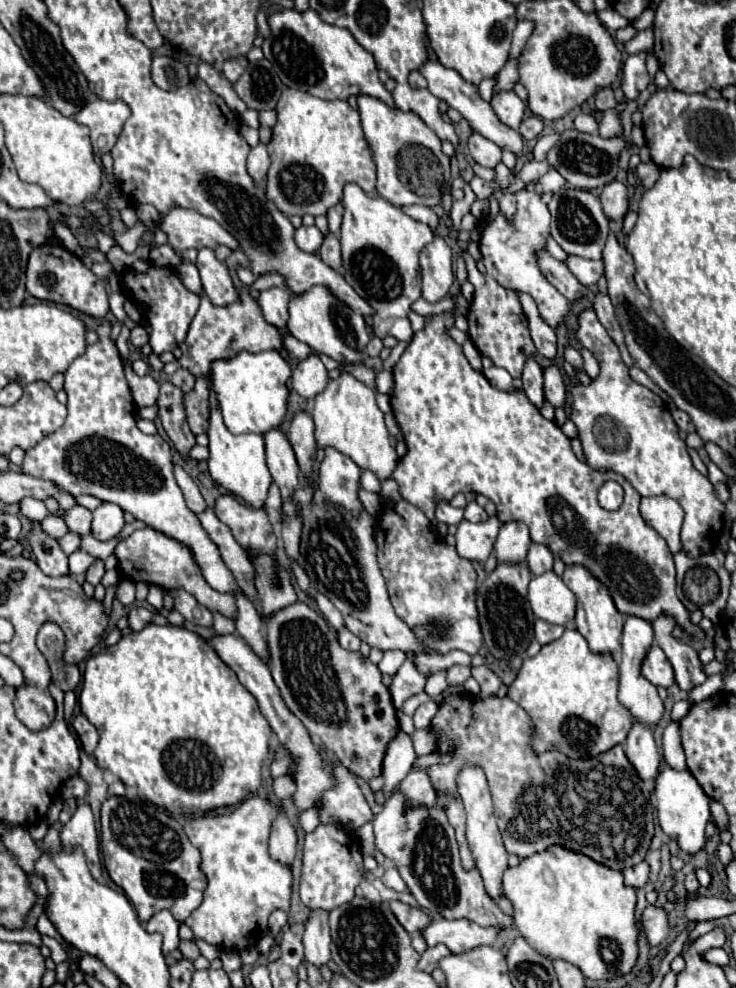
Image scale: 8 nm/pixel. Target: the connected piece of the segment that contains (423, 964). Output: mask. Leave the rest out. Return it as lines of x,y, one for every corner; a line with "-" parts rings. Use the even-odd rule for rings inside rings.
443,944
433,946
433,948
427,948
427,950
421,954
421,960
419,960
417,968
423,970
423,972
433,972
433,970
437,968
439,958
443,958
443,956
447,956
447,954
451,954
451,952
449,952
449,948
443,946

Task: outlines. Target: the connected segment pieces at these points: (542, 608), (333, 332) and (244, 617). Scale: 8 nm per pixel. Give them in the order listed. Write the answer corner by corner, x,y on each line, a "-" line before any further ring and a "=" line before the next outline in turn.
555,572
533,576
527,598
537,618
559,626
573,624
575,594
563,584
563,580
=
315,286
301,296
293,296
289,302
289,332
309,344
317,354
327,354
337,362
363,362
365,346
369,342
369,334
365,330
365,320
361,314
355,314
347,304
337,300
327,288
=
103,322
97,328
99,334
99,342
93,346
87,346
85,354
81,354
79,358
75,358
75,362
67,368
65,372
65,392
69,396
67,400
67,418
65,424
53,432
51,436
47,436
45,440
41,440
35,448
25,452
25,462
23,462
23,472
31,474
35,478
43,478
43,480
51,480
61,484
67,492
71,492
73,496
77,494
91,494
103,502
113,502
119,504
125,512
131,512
137,520
145,522
149,528
185,544
191,554
195,564
199,566
203,578
207,580
207,584
217,590
217,592
227,592
231,596
235,596
235,604
237,604
237,616
235,616
235,628
239,632
239,636
251,646
251,650
263,660
267,662
269,658
269,650
267,650
267,640
263,634
263,622
259,612
255,610
253,602
239,590
239,586
235,584
235,578
231,574
231,570
227,570
219,548
215,546
215,542
211,542
211,538
207,538
207,532
203,530
203,526
199,526
199,518
187,508
185,498
173,478
173,464
171,464
171,448
169,444
159,436
147,436
137,428
135,422
135,402
131,396
131,390
127,386
125,374
123,374
123,362
119,356
119,350
115,346
115,342
111,340
111,324

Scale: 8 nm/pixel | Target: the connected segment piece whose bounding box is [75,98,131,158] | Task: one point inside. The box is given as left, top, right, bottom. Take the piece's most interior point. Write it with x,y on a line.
105,119

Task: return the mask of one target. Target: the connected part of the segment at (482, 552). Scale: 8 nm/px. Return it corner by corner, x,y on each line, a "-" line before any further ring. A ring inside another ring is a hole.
489,518
485,522
467,522
463,520
457,528
457,554
467,560
485,562
493,552
495,538
499,534
501,522
497,518

